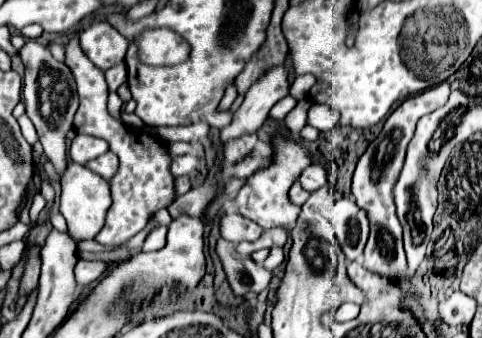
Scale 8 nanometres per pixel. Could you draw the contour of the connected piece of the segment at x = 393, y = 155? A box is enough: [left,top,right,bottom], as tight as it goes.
[352,82,450,280]

